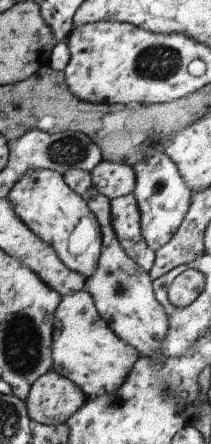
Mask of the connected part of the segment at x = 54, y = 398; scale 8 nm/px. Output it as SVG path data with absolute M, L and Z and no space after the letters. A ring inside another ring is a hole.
M51 369L32 384L25 404L31 420L60 426L66 425L87 399L73 381Z

